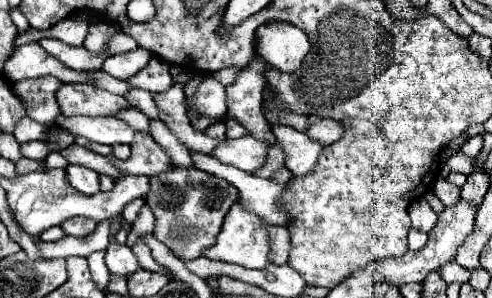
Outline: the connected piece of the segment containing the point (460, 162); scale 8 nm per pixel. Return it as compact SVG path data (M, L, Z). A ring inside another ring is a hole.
M457 153L457 155L453 155L453 157L443 165L443 169L441 169L443 175L447 175L449 171L459 171L459 173L469 175L469 173L475 171L475 159L473 159L473 157L465 157L463 153Z

